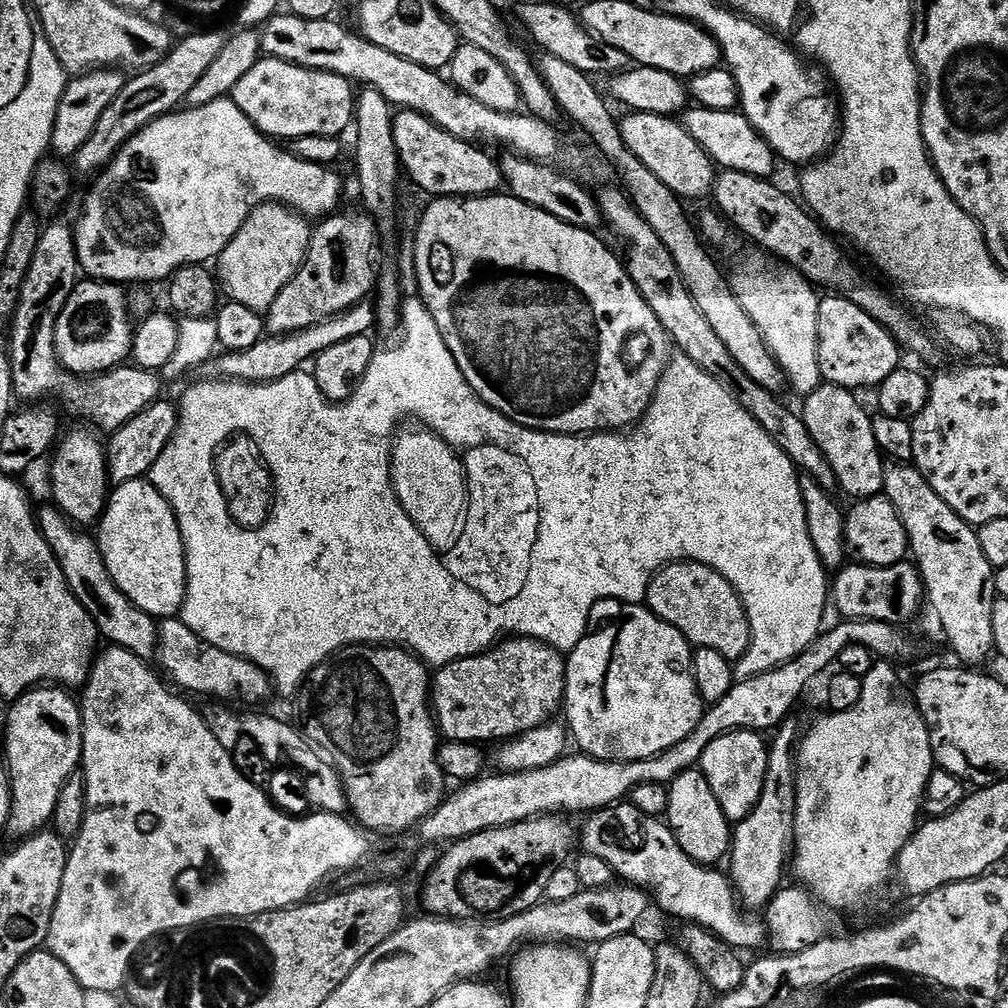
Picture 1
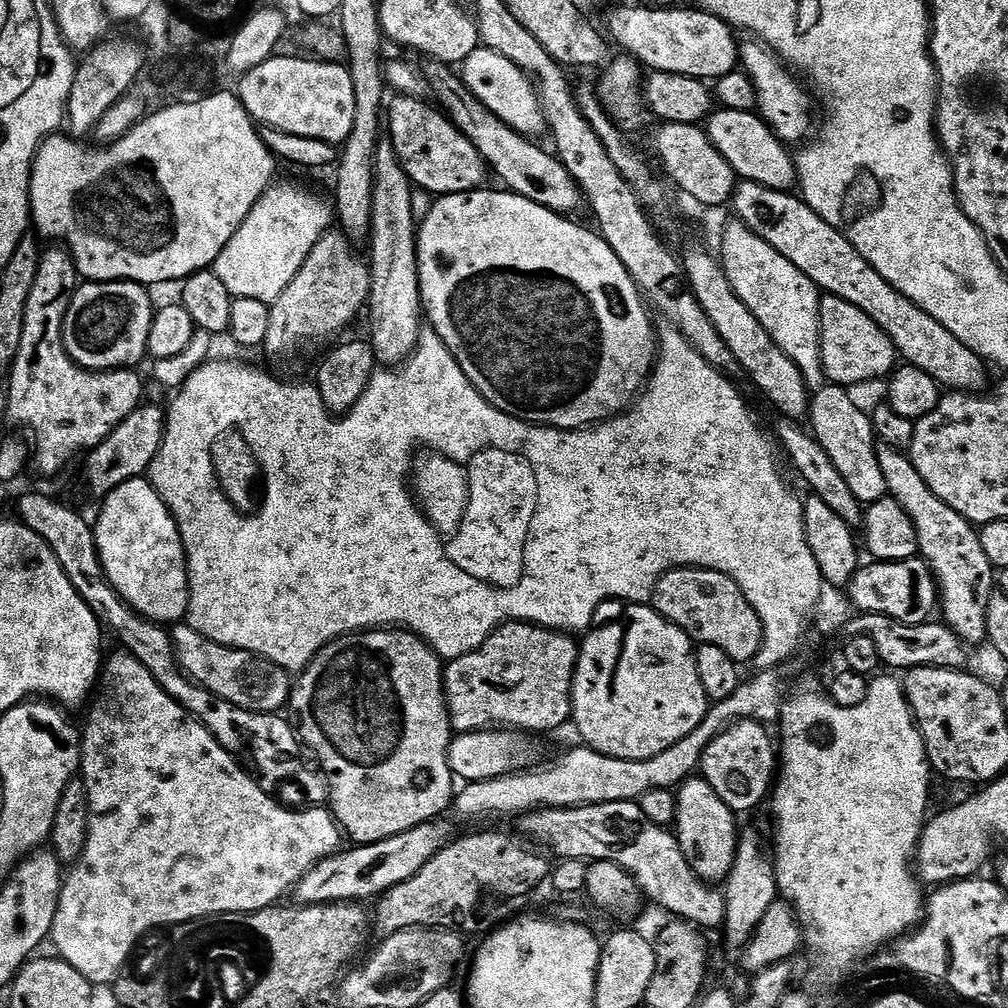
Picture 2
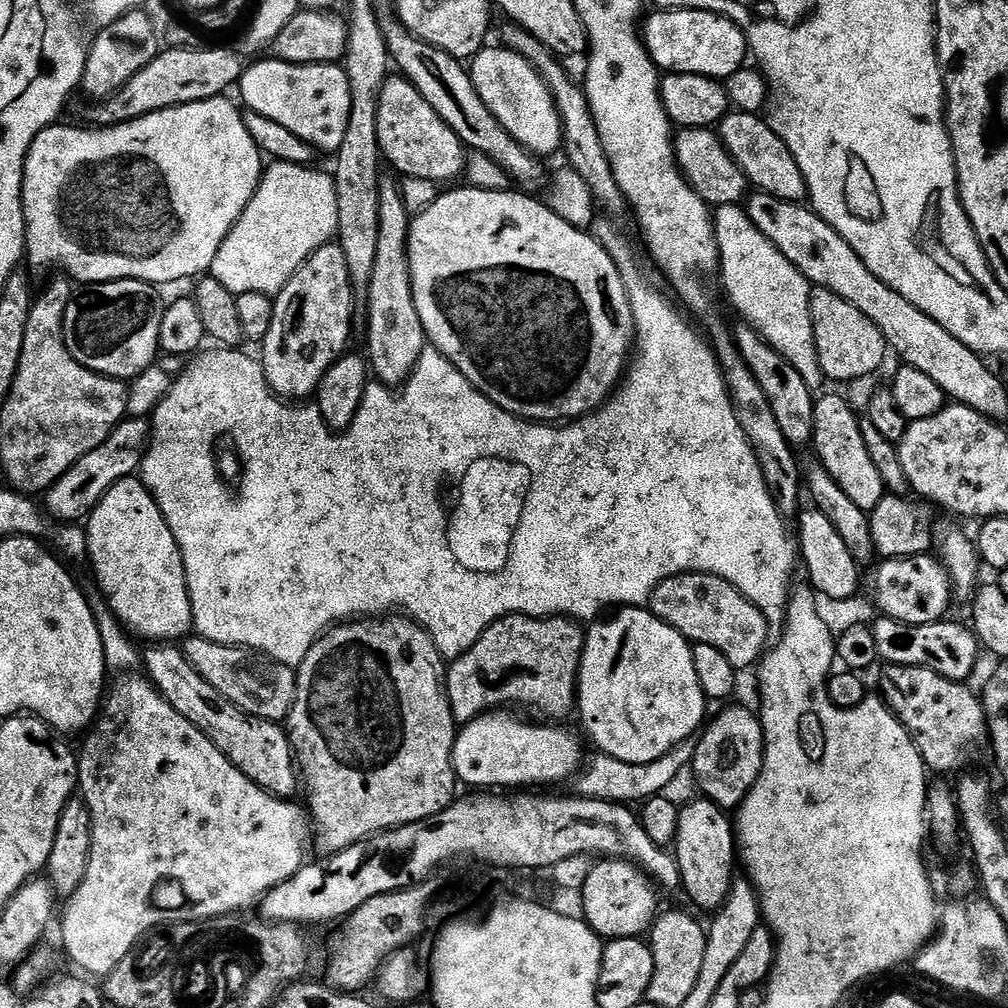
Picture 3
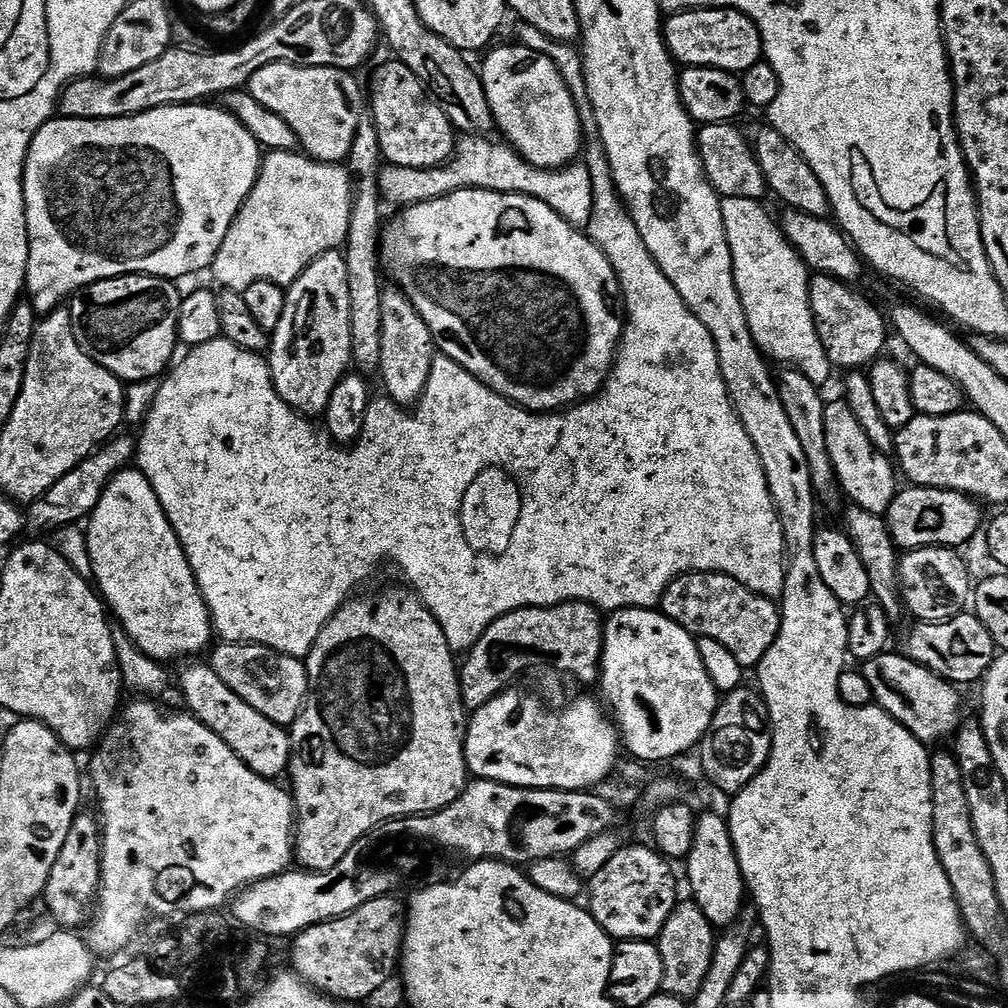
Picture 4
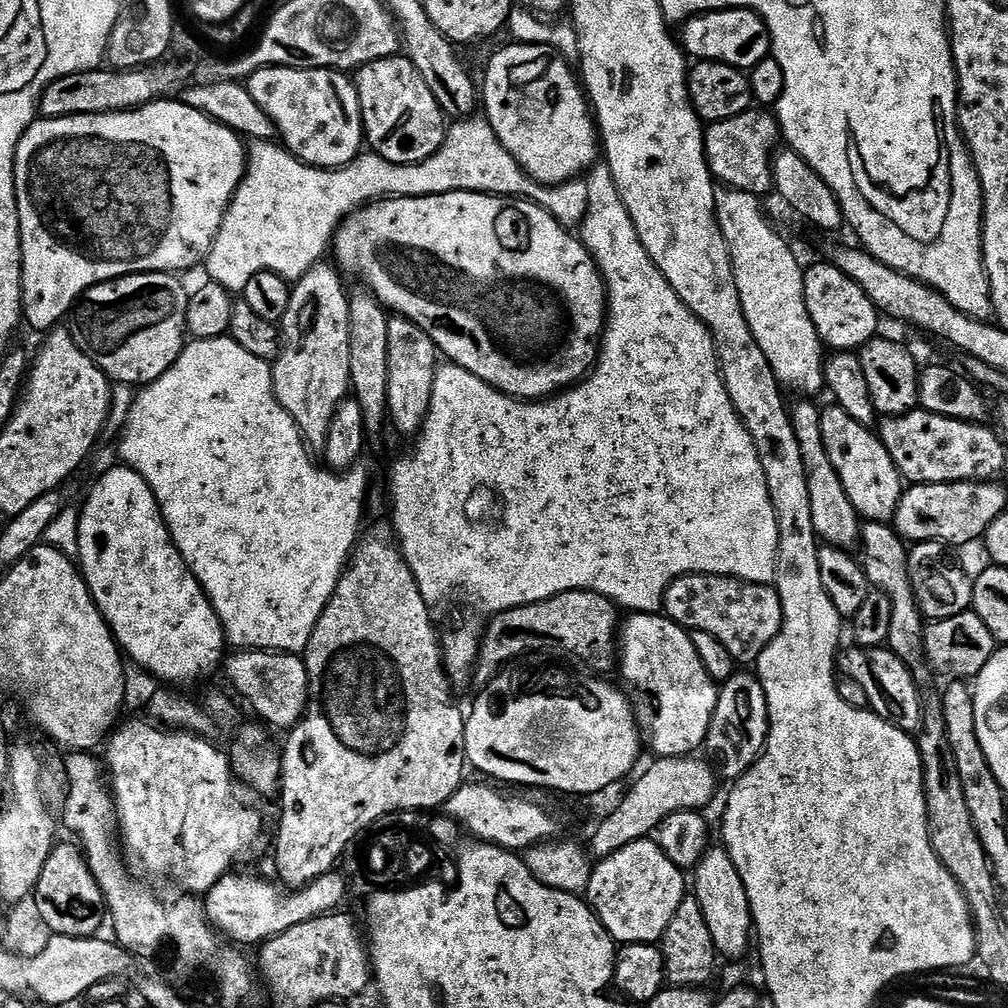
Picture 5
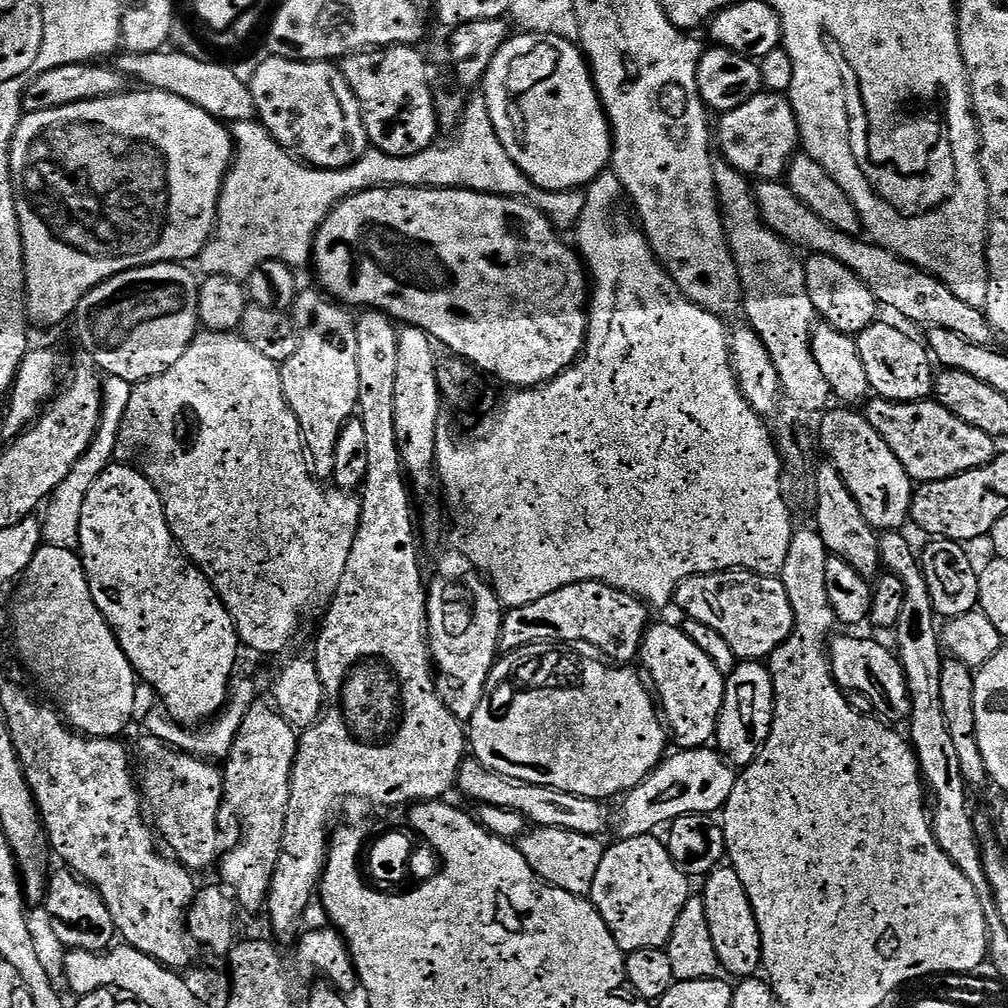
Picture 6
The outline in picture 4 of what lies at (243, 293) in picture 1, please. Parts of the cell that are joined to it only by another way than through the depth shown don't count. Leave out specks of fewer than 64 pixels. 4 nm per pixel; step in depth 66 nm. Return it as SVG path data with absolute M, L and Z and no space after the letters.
M269 151L267 155L261 159L260 173L254 182L254 186L250 190L250 194L246 198L246 202L238 210L238 214L234 218L234 222L230 226L230 230L226 234L226 238L222 242L222 246L216 255L216 261L210 269L211 275L216 275L216 280L220 283L221 289L229 288L235 292L243 294L250 286L254 286L254 282L274 282L281 286L287 286L295 282L299 276L306 270L306 266L310 266L310 262L317 260L322 254L333 250L343 249L344 244L348 241L348 231L350 230L350 210L352 209L352 198L354 195L354 177L343 163L339 164L323 164L320 160L314 160L307 154L301 154L299 151Z

